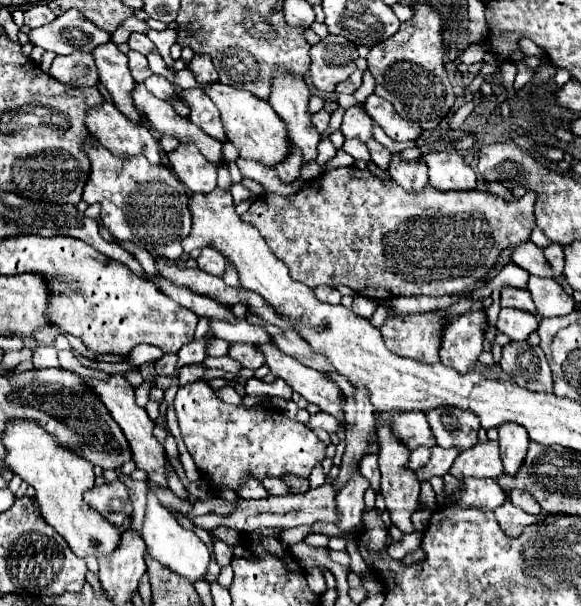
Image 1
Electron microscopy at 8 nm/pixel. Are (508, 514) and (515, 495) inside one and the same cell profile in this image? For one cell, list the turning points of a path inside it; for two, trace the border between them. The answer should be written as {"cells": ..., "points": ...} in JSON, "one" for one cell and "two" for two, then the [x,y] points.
{"cells":"two","points":[[507,497],[513,502],[513,505],[520,507],[521,509],[523,509],[523,511],[525,511],[525,513],[531,515],[540,515],[542,512]]}

